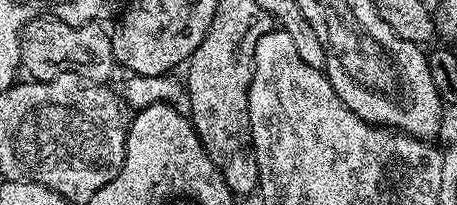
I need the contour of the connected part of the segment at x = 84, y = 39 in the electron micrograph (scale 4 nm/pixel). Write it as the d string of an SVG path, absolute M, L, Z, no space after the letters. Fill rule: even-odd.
M50 16L32 20L20 35L20 68L28 71L33 81L53 80L62 74L79 76L89 82L104 82L113 75L114 61L111 38L99 23L67 24Z

